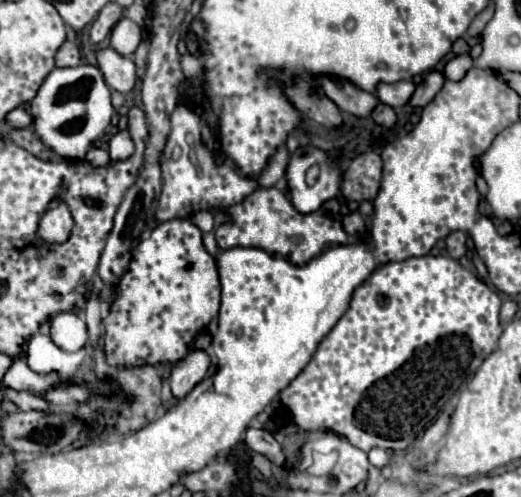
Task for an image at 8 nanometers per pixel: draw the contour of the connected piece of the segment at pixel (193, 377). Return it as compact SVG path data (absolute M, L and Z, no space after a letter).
M194 350L184 360L180 360L169 377L173 396L178 399L184 398L198 382L202 382L202 378L208 372L208 366L210 356L204 350Z

